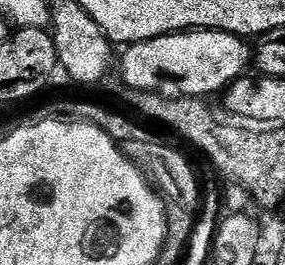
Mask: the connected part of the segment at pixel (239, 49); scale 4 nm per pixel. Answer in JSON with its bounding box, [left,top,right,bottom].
[121,29,252,99]

